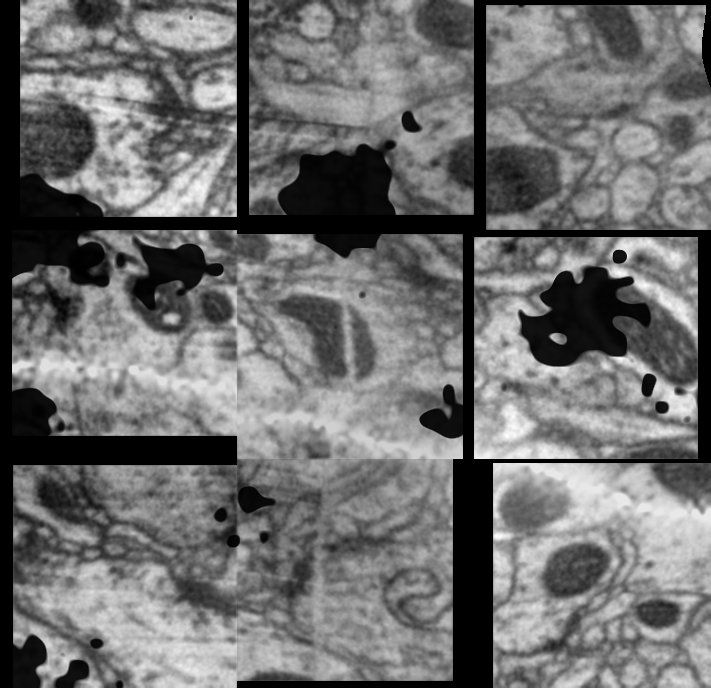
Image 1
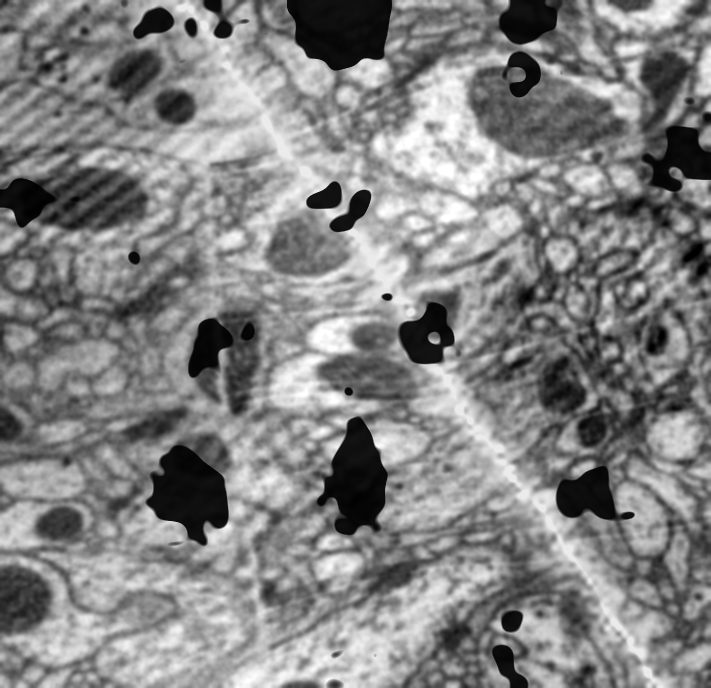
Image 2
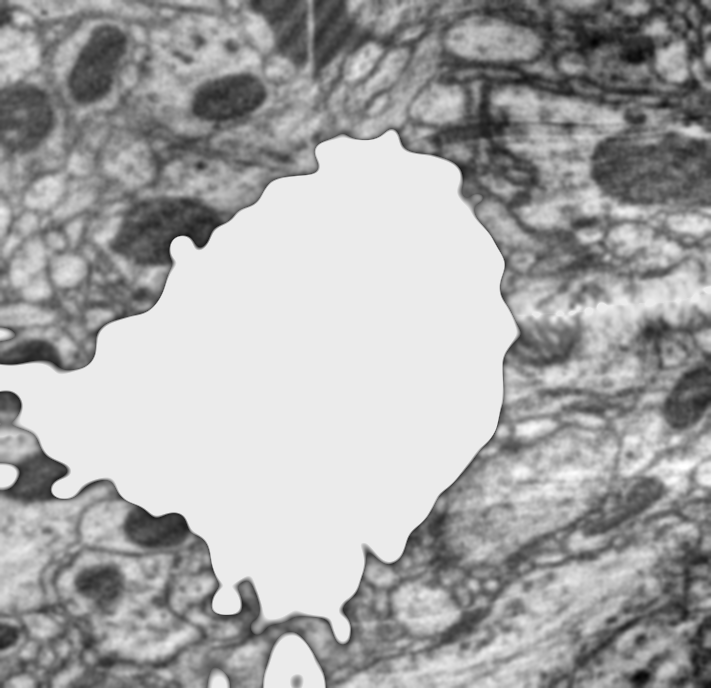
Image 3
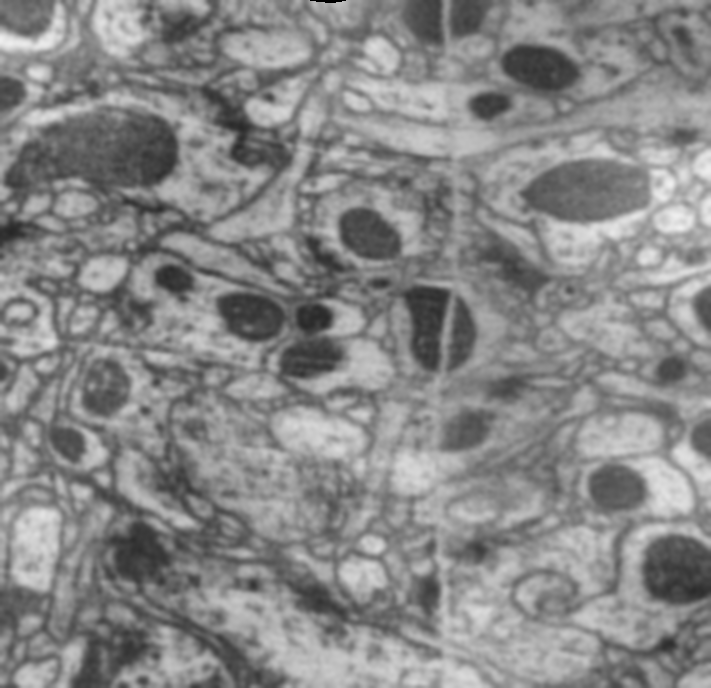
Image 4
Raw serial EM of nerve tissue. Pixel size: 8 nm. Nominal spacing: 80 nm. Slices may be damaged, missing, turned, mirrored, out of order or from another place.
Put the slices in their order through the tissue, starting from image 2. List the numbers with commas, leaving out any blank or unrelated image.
2, 4, 1, 3

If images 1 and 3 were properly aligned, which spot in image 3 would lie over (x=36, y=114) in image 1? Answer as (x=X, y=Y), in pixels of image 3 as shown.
(x=647, y=148)

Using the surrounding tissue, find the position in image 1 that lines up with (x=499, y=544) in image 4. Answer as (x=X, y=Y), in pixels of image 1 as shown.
(x=376, y=544)

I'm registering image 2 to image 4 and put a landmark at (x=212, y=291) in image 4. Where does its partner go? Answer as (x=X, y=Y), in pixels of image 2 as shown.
(x=474, y=280)

